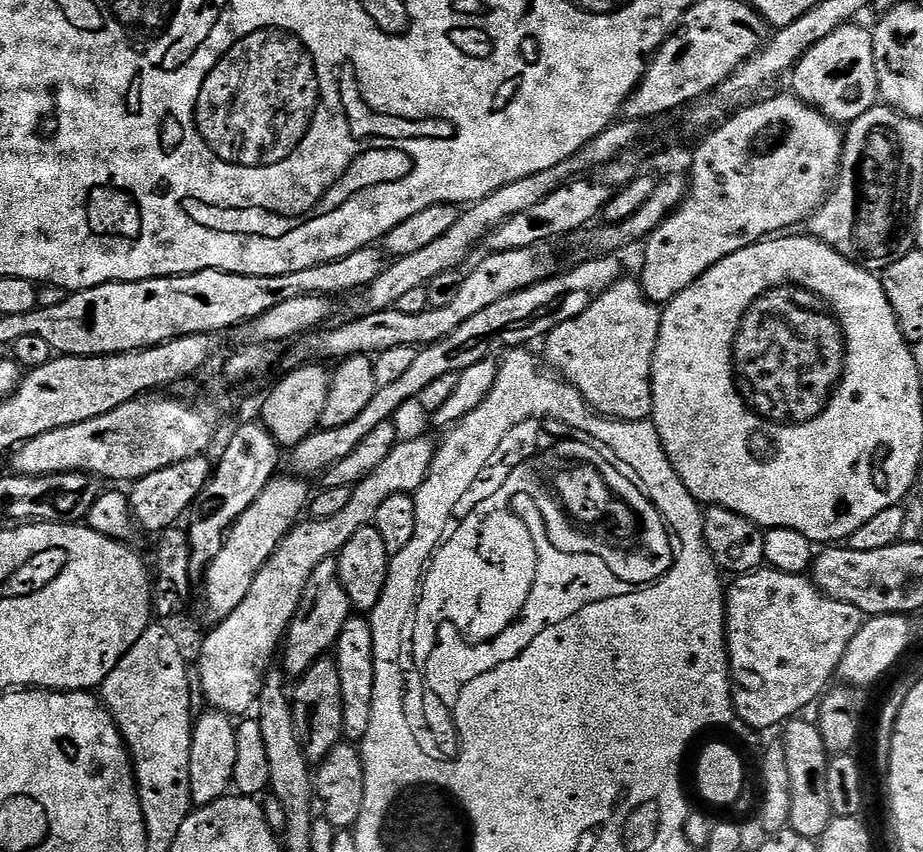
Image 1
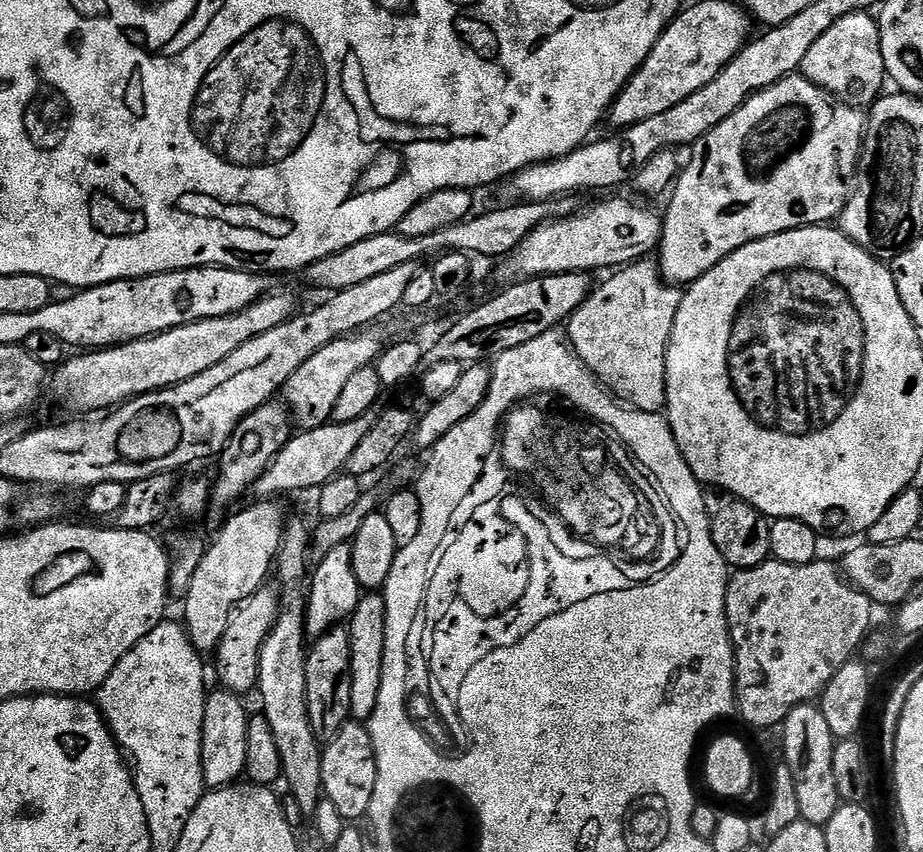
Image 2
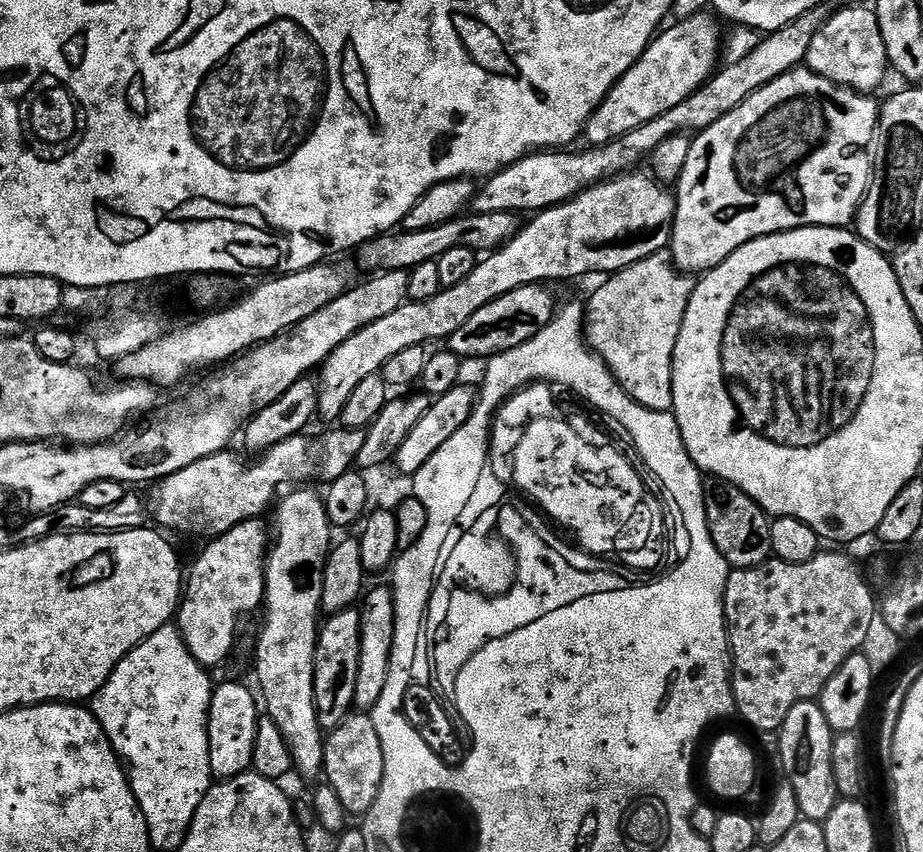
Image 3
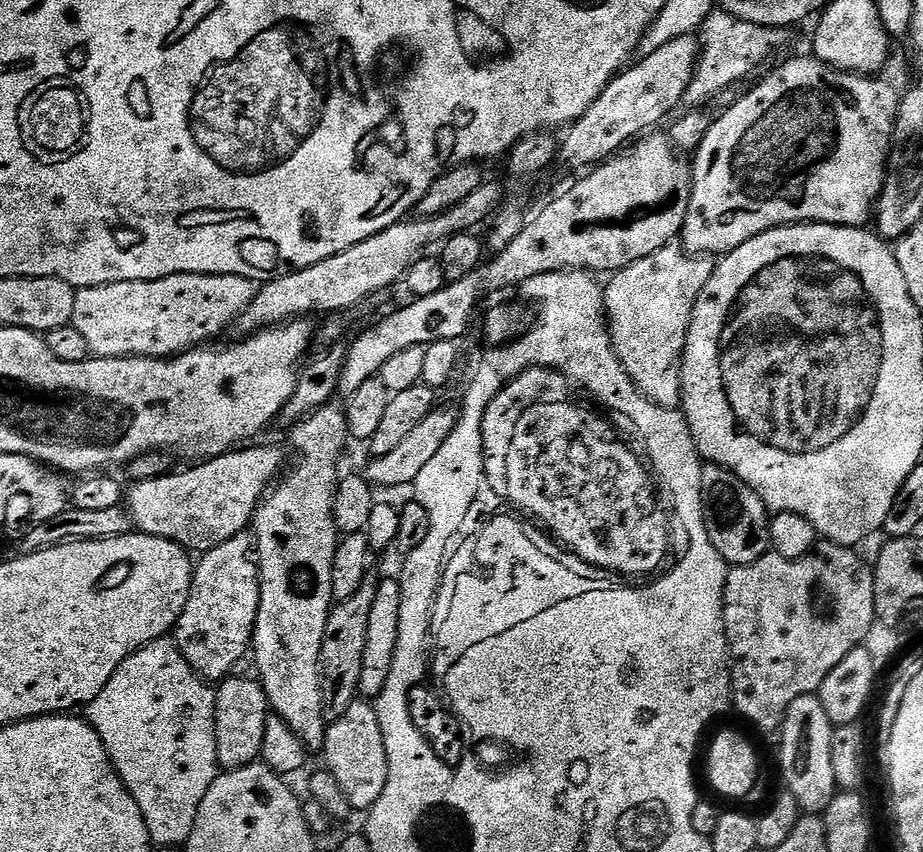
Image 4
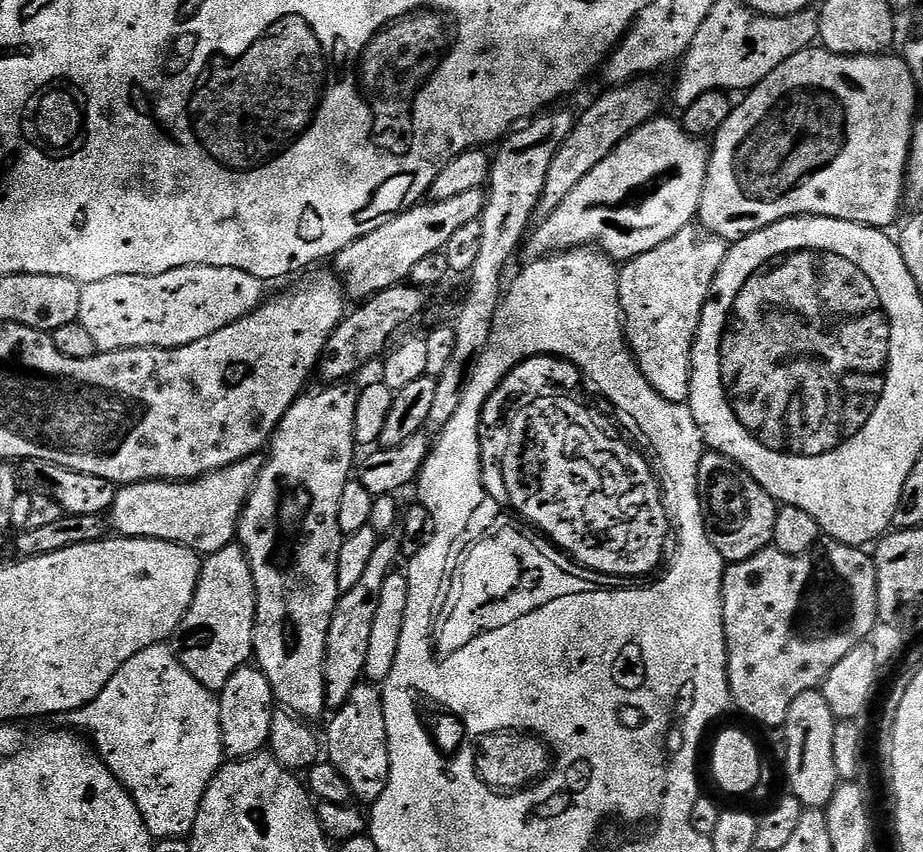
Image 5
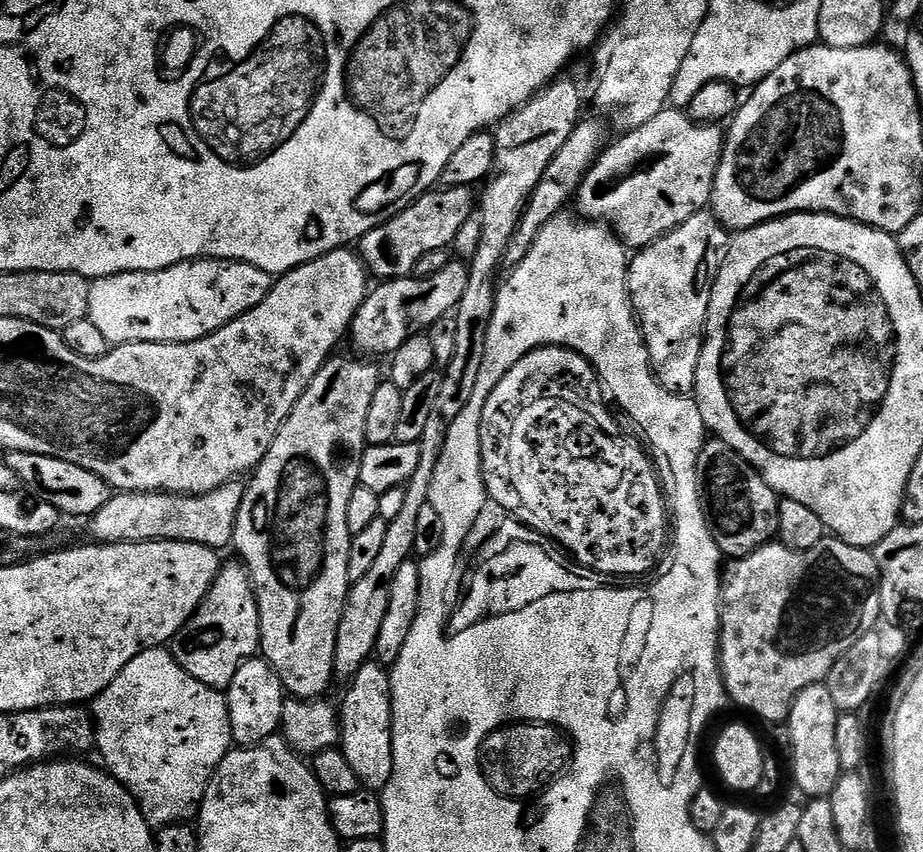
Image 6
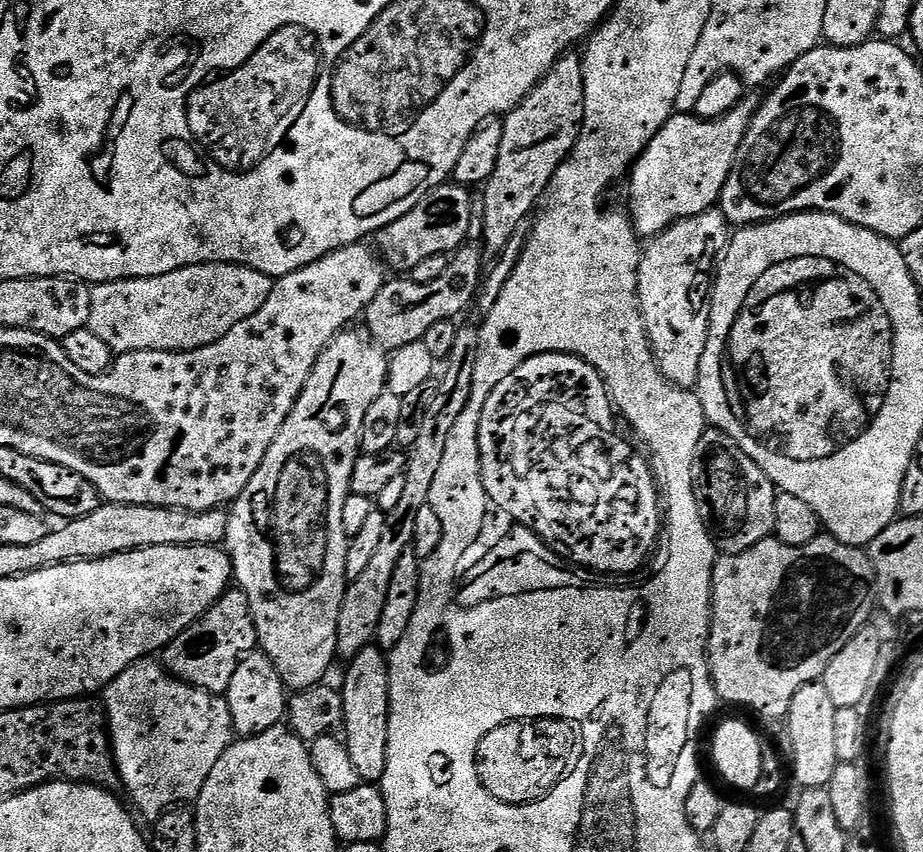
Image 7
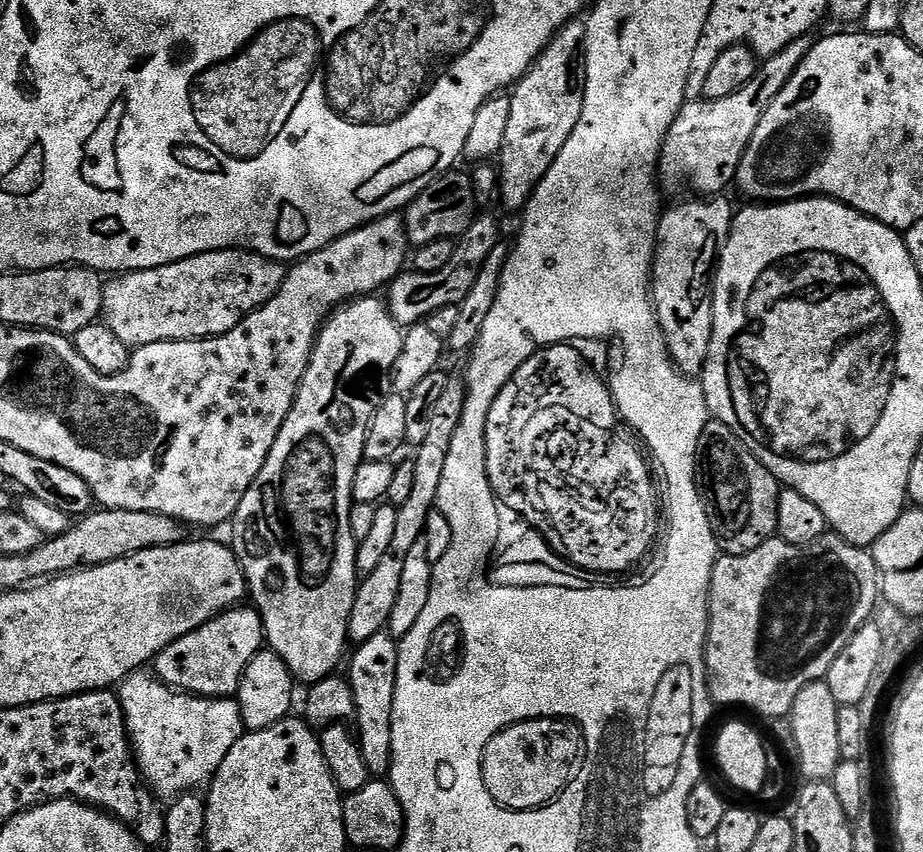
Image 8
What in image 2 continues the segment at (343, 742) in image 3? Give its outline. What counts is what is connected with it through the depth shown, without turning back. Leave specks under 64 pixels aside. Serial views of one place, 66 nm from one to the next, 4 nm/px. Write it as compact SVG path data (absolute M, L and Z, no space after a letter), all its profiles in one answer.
M360 722L344 724L333 740L323 745L320 757L323 799L334 802L334 807L345 822L363 821L370 810L370 798L374 798L374 782L378 782L374 742L367 727Z

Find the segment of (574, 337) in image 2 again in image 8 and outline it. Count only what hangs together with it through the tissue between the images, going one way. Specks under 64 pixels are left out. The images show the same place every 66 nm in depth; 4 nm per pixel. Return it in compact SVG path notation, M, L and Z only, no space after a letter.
M692 198L685 204L676 204L668 213L659 217L656 226L656 253L652 256L652 307L662 326L666 338L668 353L682 376L696 378L703 373L704 363L710 350L712 337L712 286L714 269L722 251L722 245L728 241L732 232L734 208L723 204L720 198Z

